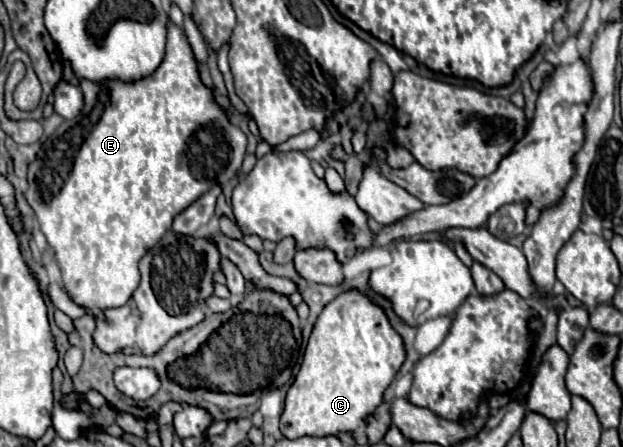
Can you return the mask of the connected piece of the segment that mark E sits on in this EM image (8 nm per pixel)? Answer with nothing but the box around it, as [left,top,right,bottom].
[26,21,246,309]

